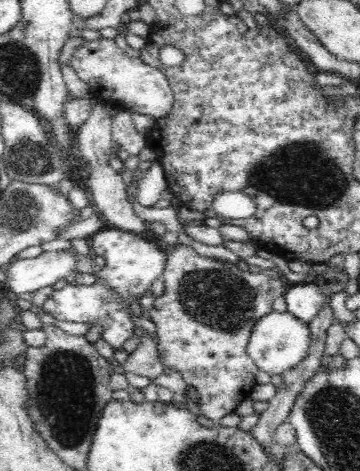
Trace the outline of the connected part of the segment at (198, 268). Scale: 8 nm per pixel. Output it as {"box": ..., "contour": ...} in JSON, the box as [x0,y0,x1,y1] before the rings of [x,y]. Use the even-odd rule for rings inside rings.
{"box":[150,244,285,424],"contour":[[[178,244],[167,256],[163,267],[163,295],[155,299],[150,308],[150,320],[155,323],[156,342],[160,361],[181,373],[187,386],[199,394],[198,406],[201,419],[209,424],[219,422],[228,413],[249,397],[255,387],[257,365],[249,357],[247,348],[252,327],[256,320],[272,313],[272,304],[285,296],[285,279],[272,279],[267,275],[243,271],[231,262],[207,258],[186,245]]]}

